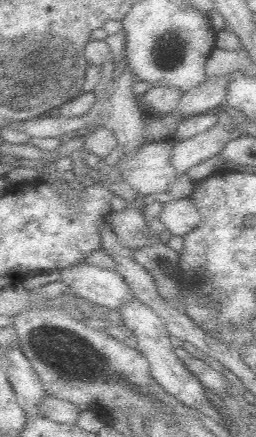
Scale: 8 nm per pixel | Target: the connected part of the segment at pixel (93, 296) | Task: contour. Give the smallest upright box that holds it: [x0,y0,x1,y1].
[59,262,135,309]

